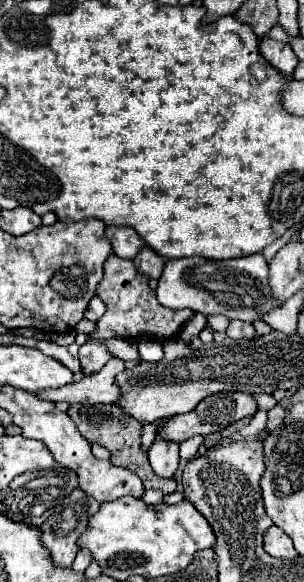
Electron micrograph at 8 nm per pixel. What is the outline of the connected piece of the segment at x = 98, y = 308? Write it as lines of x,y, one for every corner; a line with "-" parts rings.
95,295
95,297
91,299
87,311
85,311
85,319
89,319
89,321
99,321
99,319
103,317
103,313
105,313
105,303

